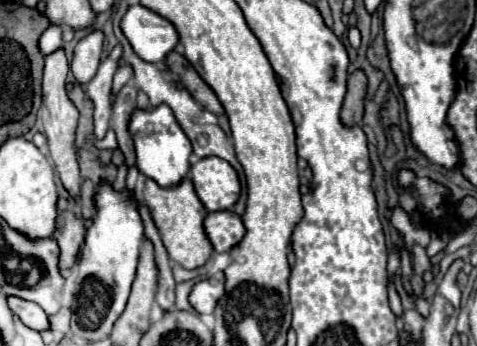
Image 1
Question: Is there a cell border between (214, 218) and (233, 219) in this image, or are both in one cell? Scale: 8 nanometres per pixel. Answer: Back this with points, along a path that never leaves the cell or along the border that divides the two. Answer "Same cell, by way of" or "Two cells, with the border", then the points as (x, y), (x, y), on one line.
Same cell, by way of (224, 218)

